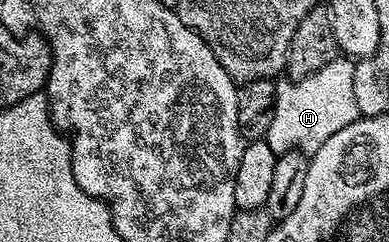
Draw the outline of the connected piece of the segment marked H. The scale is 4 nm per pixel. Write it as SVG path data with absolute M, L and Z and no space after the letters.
M346 56L334 58L308 78L287 80L287 147L310 156L333 132L348 126L355 110L354 83L355 62Z

